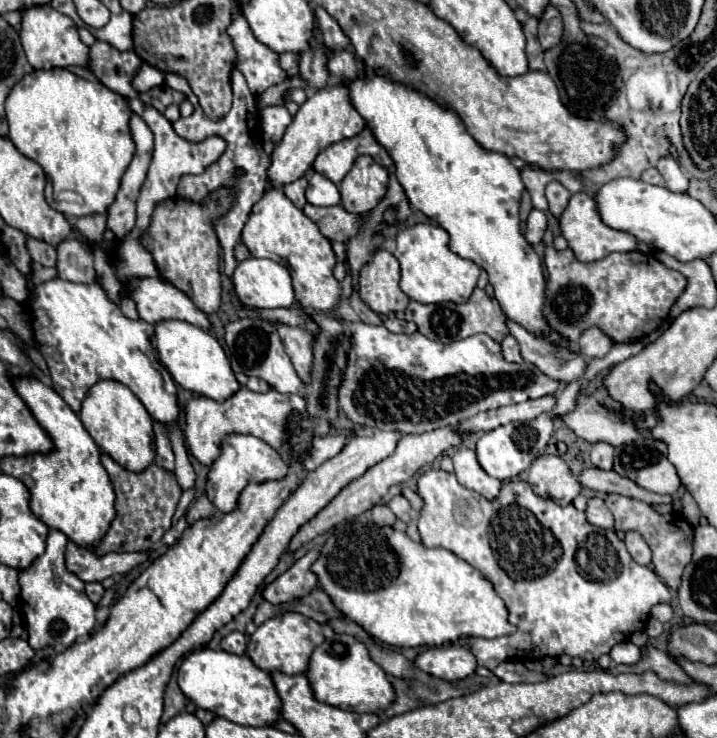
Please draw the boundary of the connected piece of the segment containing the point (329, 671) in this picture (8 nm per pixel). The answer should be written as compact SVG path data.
M334 634L332 638L324 640L310 658L308 672L306 672L314 696L320 702L338 706L342 710L354 712L384 712L396 698L396 692L386 676L386 672L370 658L368 648L348 634Z

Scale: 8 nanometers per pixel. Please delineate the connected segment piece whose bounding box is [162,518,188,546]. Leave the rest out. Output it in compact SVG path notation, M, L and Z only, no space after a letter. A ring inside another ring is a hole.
M180 518L180 520L178 520L178 522L176 522L176 524L174 524L166 534L164 534L162 542L164 542L164 544L168 544L168 546L172 546L172 544L182 536L182 532L186 530L186 526L188 526L188 524L186 524L186 520L184 520L184 518Z

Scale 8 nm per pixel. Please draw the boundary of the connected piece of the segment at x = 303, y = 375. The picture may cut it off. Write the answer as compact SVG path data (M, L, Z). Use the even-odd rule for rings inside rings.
M276 324L278 334L282 338L282 344L304 384L312 382L312 336L306 330L292 328L292 326L280 326Z

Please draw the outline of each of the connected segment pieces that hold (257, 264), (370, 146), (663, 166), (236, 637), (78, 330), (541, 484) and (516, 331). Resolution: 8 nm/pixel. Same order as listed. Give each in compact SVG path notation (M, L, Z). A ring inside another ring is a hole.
M248 258L232 274L236 296L242 304L254 308L288 308L294 304L292 278L286 266L266 260Z
M364 128L360 134L340 140L336 144L330 144L326 150L322 150L316 156L312 168L322 176L326 176L328 180L332 180L334 184L338 184L348 174L354 160L362 154L372 156L384 168L392 166L392 158L388 156L388 152L376 142L372 132Z
M660 158L658 164L656 164L658 172L662 174L662 178L666 180L666 188L672 190L672 192L686 192L688 188L688 178L682 174L680 166L676 160L670 160L670 158Z
M230 632L228 636L222 638L220 646L222 646L222 650L226 650L230 654L246 654L248 636L242 634L242 632Z
M54 278L38 286L28 282L28 286L36 288L36 300L32 304L36 348L50 368L54 390L74 412L82 408L88 390L96 382L118 380L136 394L152 420L164 424L166 428L172 422L178 422L180 404L172 376L158 364L154 350L140 350L140 346L152 346L152 324L126 318L120 306L108 298L100 278L90 284L74 284Z
M560 456L536 458L528 470L528 484L536 494L552 498L562 506L570 504L582 490L580 482Z
M508 322L508 330L518 340L522 358L526 362L532 362L534 366L538 366L550 378L556 378L556 380L568 384L572 380L578 380L584 376L588 364L578 352L574 352L570 348L554 346L546 340L538 340L538 336L530 334L526 328L522 328L516 322Z

